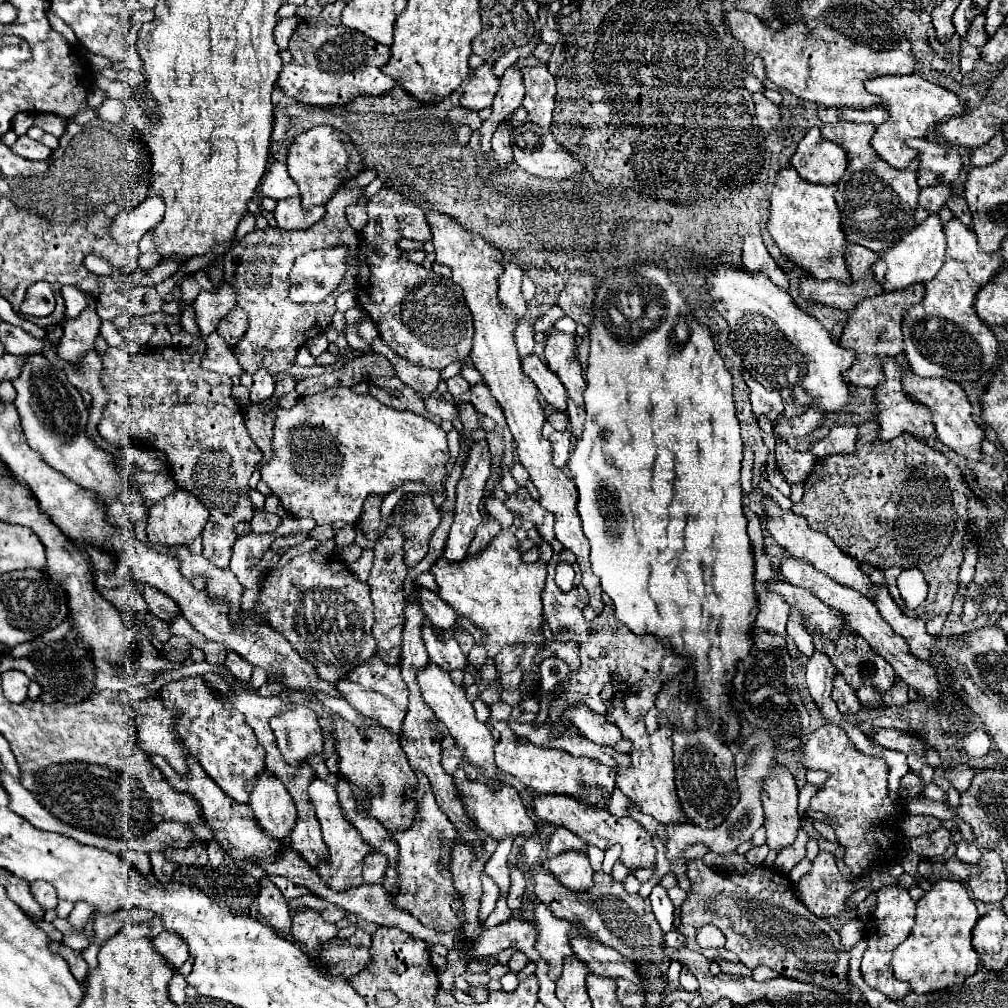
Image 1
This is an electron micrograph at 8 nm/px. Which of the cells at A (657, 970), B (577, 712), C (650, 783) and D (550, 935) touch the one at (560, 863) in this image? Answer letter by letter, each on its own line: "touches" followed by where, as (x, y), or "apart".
A: touches (566, 886)
B: apart
C: apart
D: apart

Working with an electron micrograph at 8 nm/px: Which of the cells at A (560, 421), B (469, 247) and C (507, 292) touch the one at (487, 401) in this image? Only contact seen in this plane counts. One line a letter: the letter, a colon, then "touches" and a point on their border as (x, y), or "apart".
A: apart
B: touches (496, 402)
C: apart

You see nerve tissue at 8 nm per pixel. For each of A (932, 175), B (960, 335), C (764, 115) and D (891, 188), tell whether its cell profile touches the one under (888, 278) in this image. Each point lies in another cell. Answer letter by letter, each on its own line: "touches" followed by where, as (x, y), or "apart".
A: apart
B: touches (943, 256)
C: apart
D: touches (898, 239)

